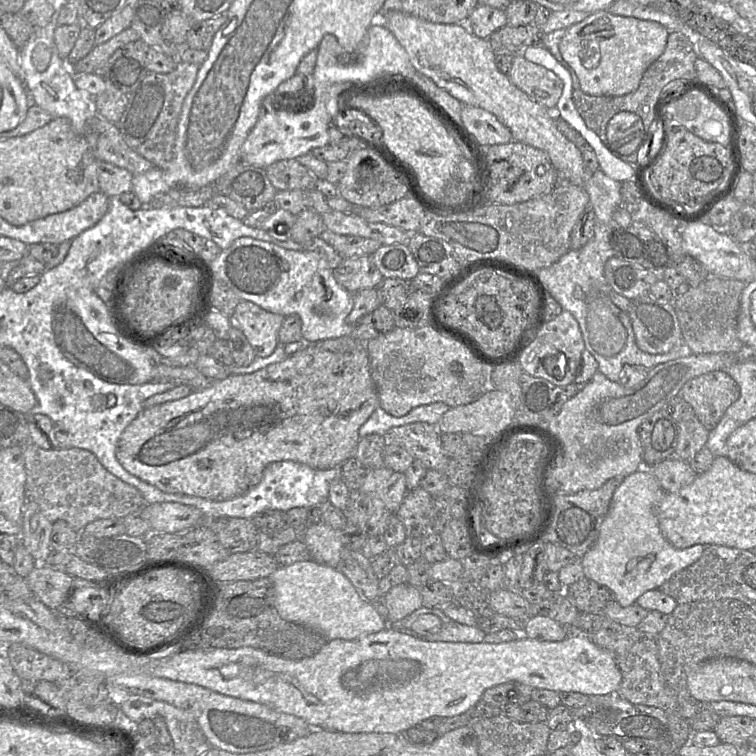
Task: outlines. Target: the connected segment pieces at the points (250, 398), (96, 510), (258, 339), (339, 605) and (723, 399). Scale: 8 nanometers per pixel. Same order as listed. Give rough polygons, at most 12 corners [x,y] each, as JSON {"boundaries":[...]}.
{"boundaries":[[[365,343],[143,409],[115,455],[224,501],[273,462],[354,457],[378,407]],[[23,447],[26,498],[52,523],[139,514],[141,492],[81,448]],[[240,301],[231,326],[243,332],[256,357],[278,345],[285,317]],[[307,559],[270,578],[284,620],[327,640],[389,626],[337,568]],[[716,370],[686,382],[678,396],[711,431],[739,395]]]}

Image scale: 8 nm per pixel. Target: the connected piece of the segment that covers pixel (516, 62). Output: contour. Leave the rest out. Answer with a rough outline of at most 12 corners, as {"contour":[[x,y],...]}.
{"contour":[[516,54],[506,75],[531,99],[555,110],[563,82]]}

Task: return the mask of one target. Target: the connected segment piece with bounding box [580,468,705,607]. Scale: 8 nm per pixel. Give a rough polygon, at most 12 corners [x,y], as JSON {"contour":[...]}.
{"contour":[[650,469],[624,477],[584,576],[623,607],[695,563],[663,536]]}

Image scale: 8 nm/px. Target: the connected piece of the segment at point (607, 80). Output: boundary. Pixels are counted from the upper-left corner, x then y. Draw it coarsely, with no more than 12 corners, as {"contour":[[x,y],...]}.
{"contour":[[601,10],[559,51],[583,92],[638,88],[669,33]]}

